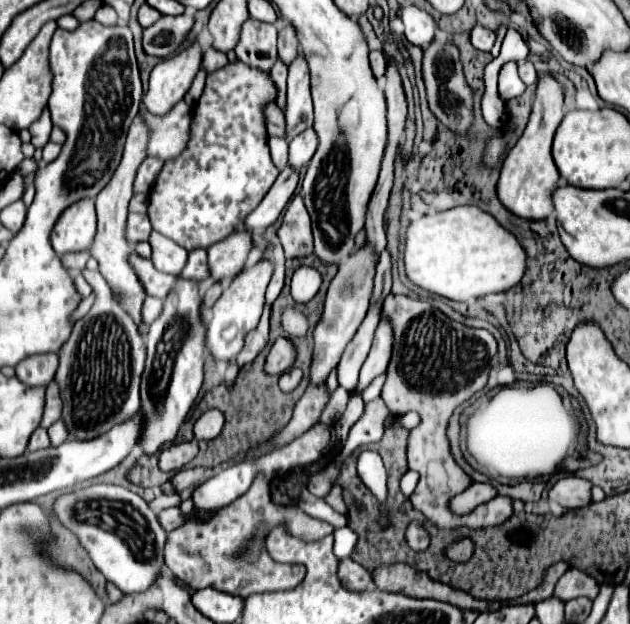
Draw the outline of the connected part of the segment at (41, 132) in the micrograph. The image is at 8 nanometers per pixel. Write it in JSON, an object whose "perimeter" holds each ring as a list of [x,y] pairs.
{"perimeter":[[[45,107],[41,117],[37,121],[33,121],[29,133],[31,133],[31,143],[35,147],[43,147],[49,141],[49,133],[51,133],[51,119],[49,119],[49,109]]]}

